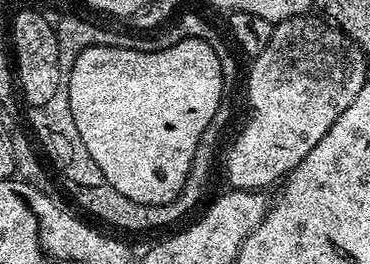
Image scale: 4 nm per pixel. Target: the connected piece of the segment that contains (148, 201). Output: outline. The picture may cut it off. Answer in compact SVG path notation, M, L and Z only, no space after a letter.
M185 39L163 51L144 53L123 47L89 47L76 57L70 70L68 93L72 105L72 121L92 153L92 161L100 165L107 187L132 197L144 205L164 205L182 191L202 134L211 130L210 122L222 103L222 70L220 57L212 53L210 42Z

